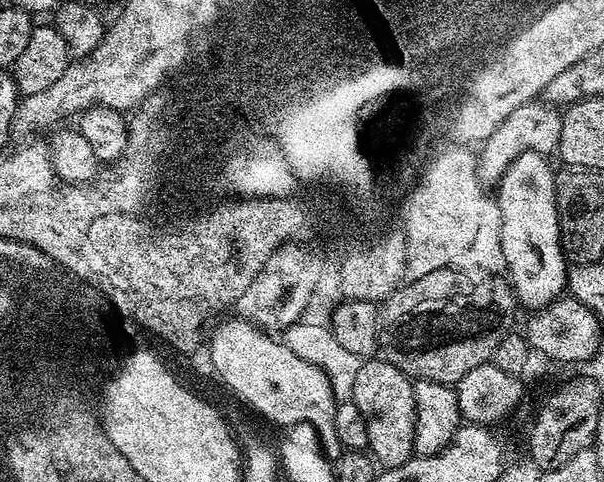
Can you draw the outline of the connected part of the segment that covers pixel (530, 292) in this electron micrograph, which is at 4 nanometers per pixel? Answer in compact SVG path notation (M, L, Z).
M529 149L516 157L501 176L495 189L497 206L501 212L501 246L507 266L507 280L513 286L514 294L522 306L536 311L562 296L567 289L567 262L561 249L557 200L555 199L554 166L549 166L550 158L543 153Z

